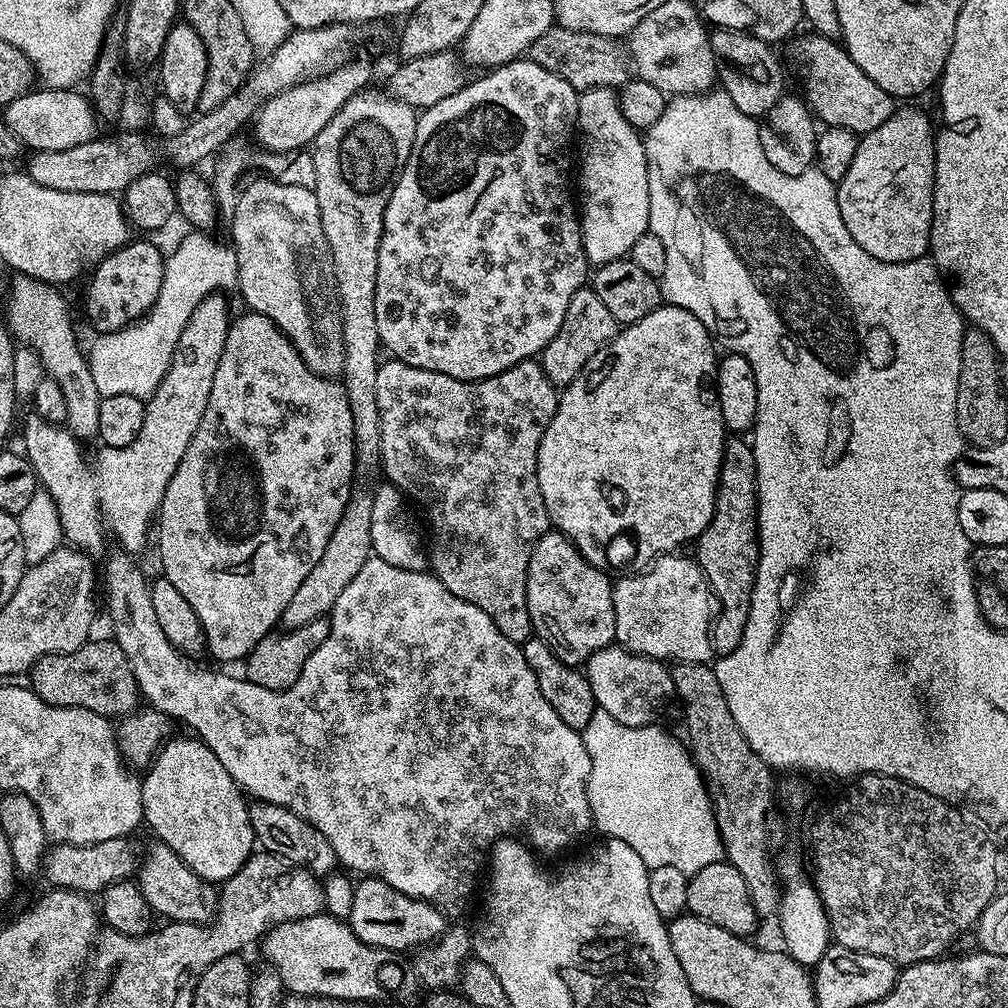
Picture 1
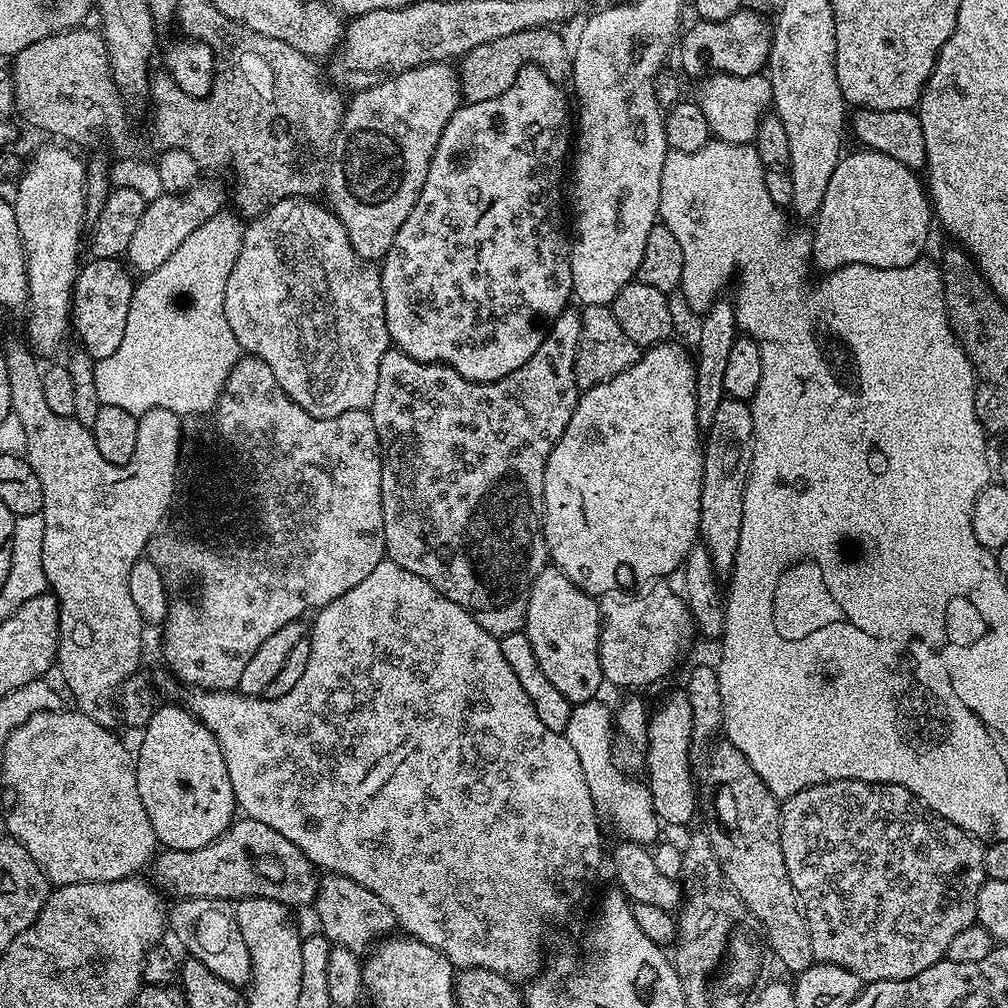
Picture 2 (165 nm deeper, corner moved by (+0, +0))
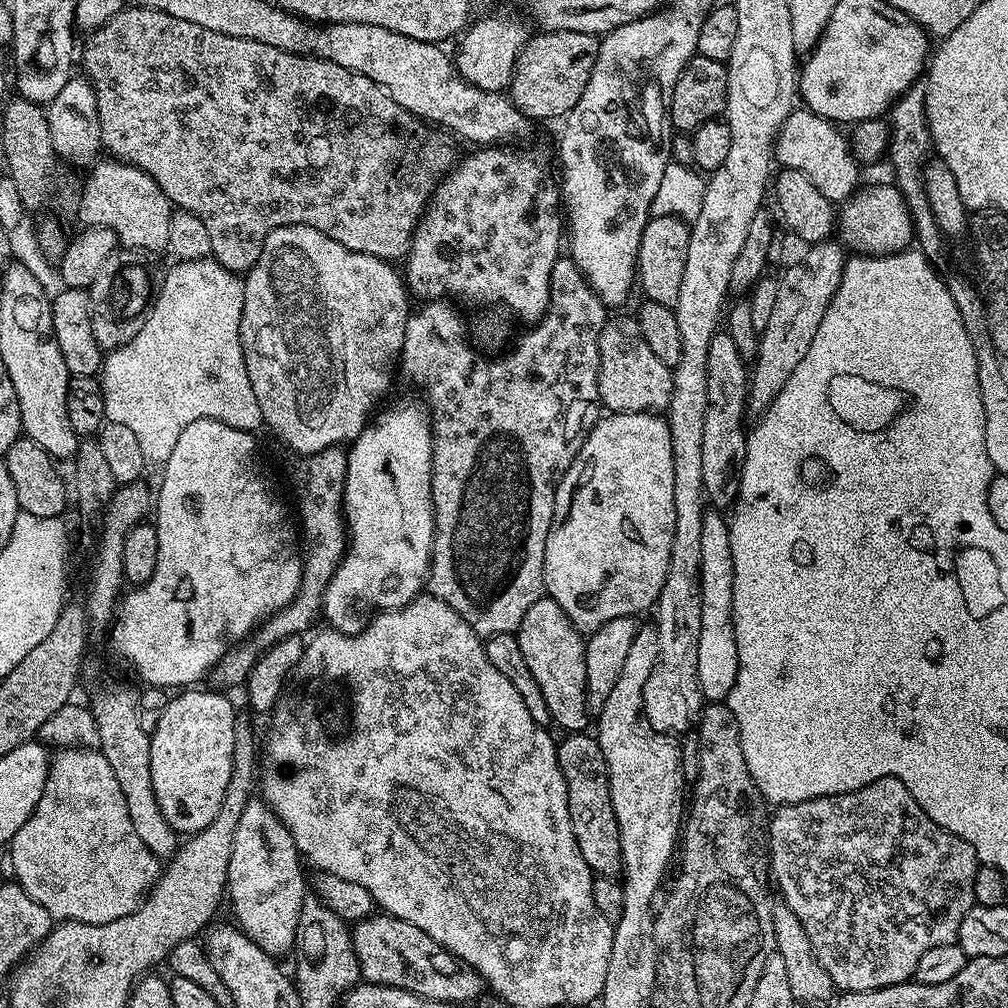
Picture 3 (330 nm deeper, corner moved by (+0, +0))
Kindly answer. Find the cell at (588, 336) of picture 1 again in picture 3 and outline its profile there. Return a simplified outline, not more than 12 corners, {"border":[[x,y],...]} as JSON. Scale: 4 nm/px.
{"border":[[609,319],[598,394],[609,413],[663,413],[672,369],[635,319]]}

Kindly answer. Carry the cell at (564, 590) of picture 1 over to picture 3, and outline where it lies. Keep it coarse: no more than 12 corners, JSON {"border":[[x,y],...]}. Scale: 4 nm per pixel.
{"border":[[545,594],[514,635],[552,724],[585,731],[586,640]]}

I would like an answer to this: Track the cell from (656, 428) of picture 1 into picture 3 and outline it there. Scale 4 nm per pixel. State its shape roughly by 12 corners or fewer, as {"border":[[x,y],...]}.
{"border":[[654,412],[601,415],[560,479],[544,590],[639,617],[674,543]]}

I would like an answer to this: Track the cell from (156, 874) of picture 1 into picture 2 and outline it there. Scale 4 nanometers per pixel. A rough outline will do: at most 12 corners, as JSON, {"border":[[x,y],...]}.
{"border":[[180,898],[170,932],[218,978],[251,981],[250,950],[227,900]]}

